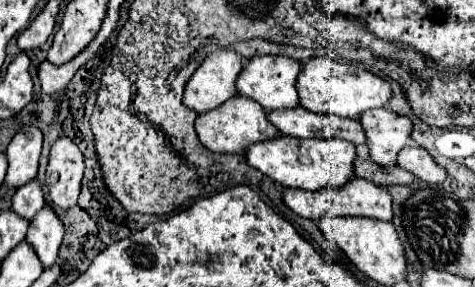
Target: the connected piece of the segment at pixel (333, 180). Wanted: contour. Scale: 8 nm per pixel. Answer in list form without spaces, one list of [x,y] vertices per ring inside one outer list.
[[[281,136],[277,140],[259,142],[259,146],[251,146],[247,156],[247,164],[263,172],[273,182],[285,188],[301,188],[301,190],[323,190],[323,188],[341,188],[349,180],[355,178],[355,146],[345,140],[335,138],[311,138],[311,140],[297,140],[289,136]]]

